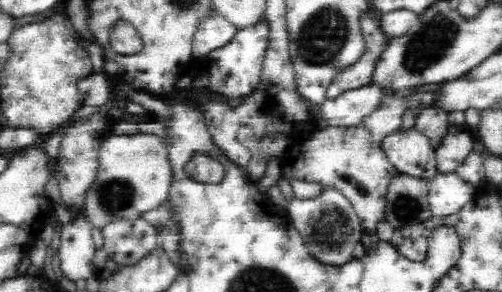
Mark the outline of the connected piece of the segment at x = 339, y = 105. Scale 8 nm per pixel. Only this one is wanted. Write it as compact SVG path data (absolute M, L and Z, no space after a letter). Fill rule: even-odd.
M366 85L349 90L333 99L324 99L320 102L320 123L334 127L350 127L358 124L366 114L370 114L380 96L380 88Z

